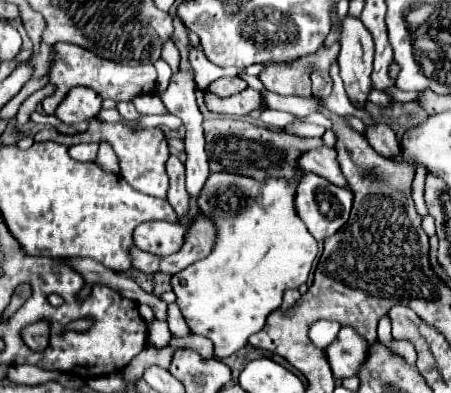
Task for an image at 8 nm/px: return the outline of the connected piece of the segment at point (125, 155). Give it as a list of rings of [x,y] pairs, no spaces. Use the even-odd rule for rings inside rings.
[[[99,118],[89,120],[89,128],[81,134],[61,134],[55,128],[45,128],[39,130],[35,134],[35,140],[55,140],[59,144],[65,146],[73,146],[73,144],[81,144],[81,142],[109,142],[119,158],[119,168],[121,168],[121,176],[139,192],[149,194],[149,196],[157,196],[157,198],[165,198],[167,194],[167,174],[165,174],[165,162],[169,158],[169,150],[167,150],[167,138],[163,134],[161,128],[143,128],[139,132],[131,132],[127,126],[123,124],[109,124],[109,122],[101,122]],[[153,172],[153,176],[149,176]],[[143,178],[155,178],[155,180],[143,180]]]

